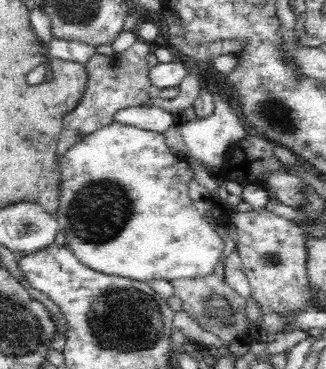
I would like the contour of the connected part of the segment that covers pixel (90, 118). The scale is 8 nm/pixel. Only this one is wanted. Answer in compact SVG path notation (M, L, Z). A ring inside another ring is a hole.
M137 41L121 53L114 53L110 56L95 54L86 63L88 71L88 85L83 97L79 99L77 107L63 119L63 133L59 139L59 155L63 155L70 147L77 144L91 132L97 131L100 127L113 121L113 115L127 107L137 105L149 105L151 101L148 93L152 85L148 79L149 65L147 55L152 53L154 46L150 42Z

